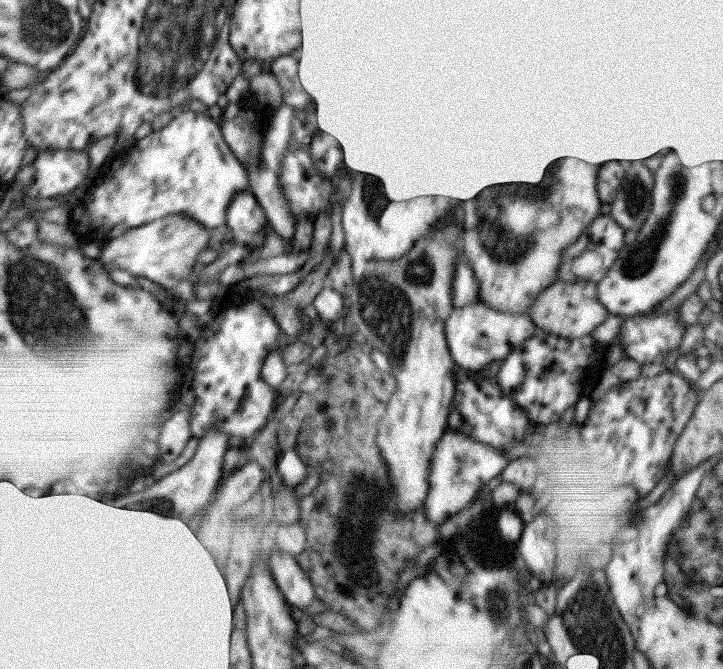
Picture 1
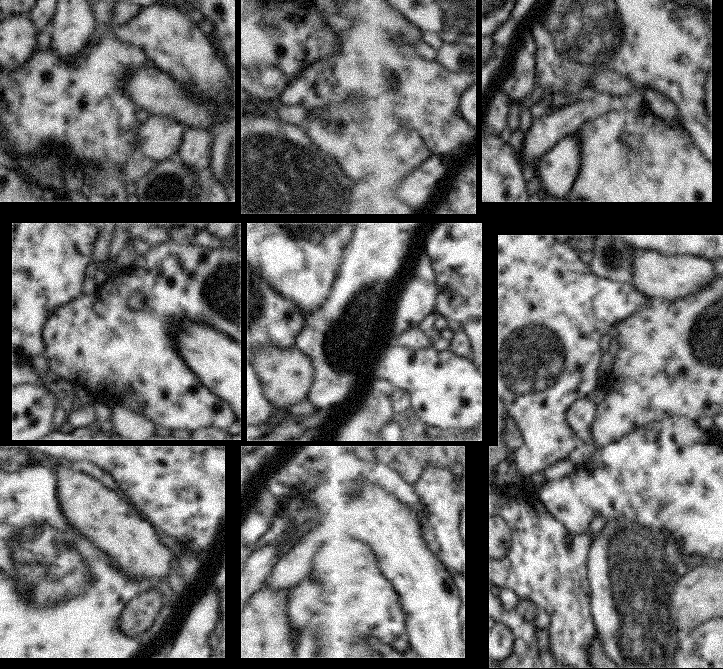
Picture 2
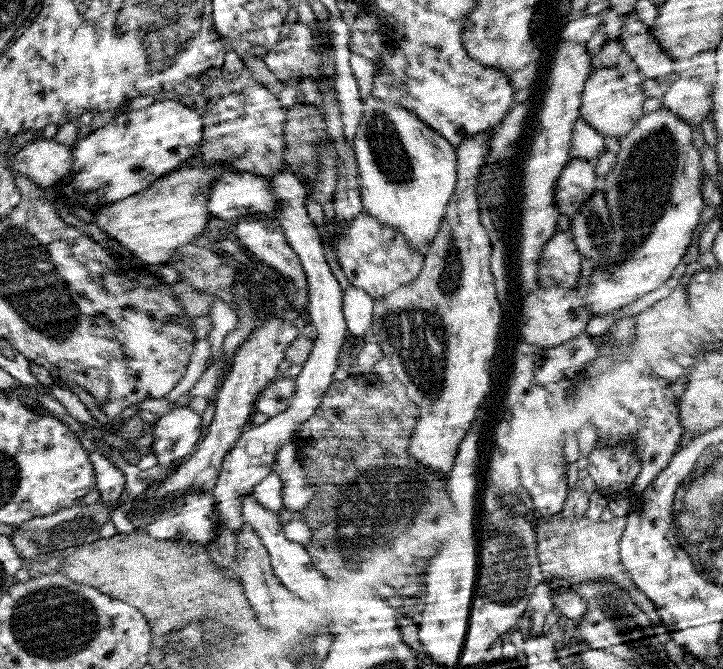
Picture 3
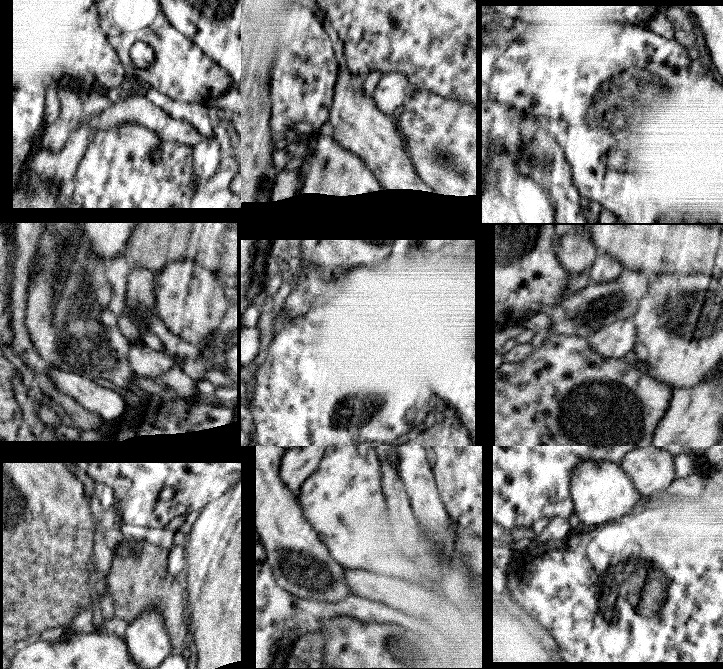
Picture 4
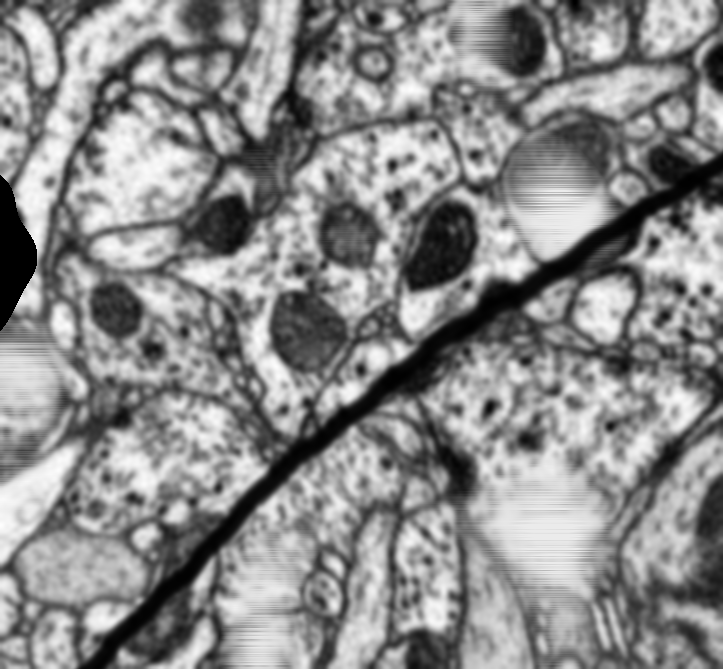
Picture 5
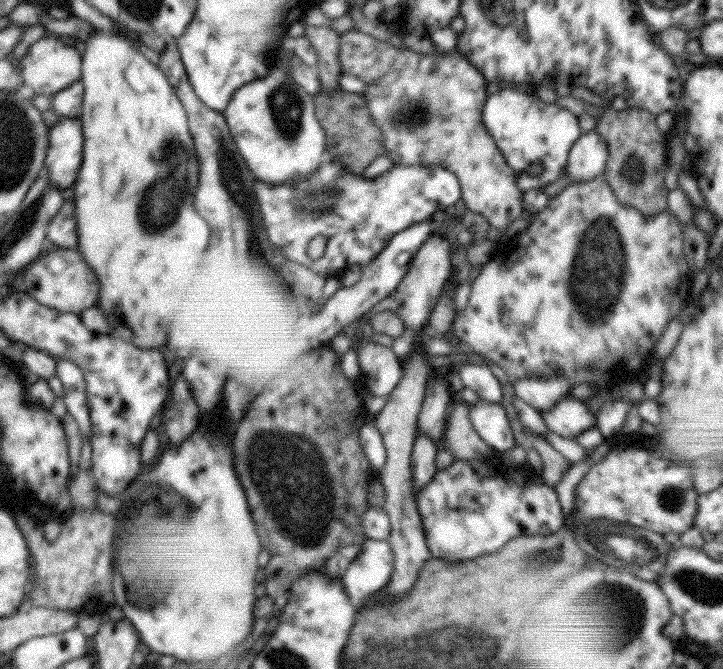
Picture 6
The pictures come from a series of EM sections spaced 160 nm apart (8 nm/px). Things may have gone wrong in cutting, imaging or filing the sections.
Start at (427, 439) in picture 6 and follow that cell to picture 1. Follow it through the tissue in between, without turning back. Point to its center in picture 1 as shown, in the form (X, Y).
(296, 588)

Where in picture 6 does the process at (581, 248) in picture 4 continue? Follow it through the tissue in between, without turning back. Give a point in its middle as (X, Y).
(49, 66)

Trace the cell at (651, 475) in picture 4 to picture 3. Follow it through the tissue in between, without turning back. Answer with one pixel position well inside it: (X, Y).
(552, 316)

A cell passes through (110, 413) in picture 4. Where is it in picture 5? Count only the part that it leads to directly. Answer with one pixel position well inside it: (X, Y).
(178, 665)

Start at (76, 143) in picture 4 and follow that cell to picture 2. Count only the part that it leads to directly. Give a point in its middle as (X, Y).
(290, 569)

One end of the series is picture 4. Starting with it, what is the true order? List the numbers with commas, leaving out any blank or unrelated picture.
4, 5, 2, 1, 3, 6

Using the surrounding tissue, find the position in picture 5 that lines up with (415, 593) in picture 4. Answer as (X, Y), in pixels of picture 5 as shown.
(78, 251)

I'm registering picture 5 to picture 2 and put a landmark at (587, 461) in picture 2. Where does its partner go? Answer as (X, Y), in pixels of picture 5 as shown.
(253, 447)

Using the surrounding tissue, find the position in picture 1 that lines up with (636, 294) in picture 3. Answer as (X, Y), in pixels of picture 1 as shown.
(677, 285)

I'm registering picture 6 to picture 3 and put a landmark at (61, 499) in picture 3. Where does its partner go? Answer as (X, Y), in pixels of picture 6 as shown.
(609, 505)

